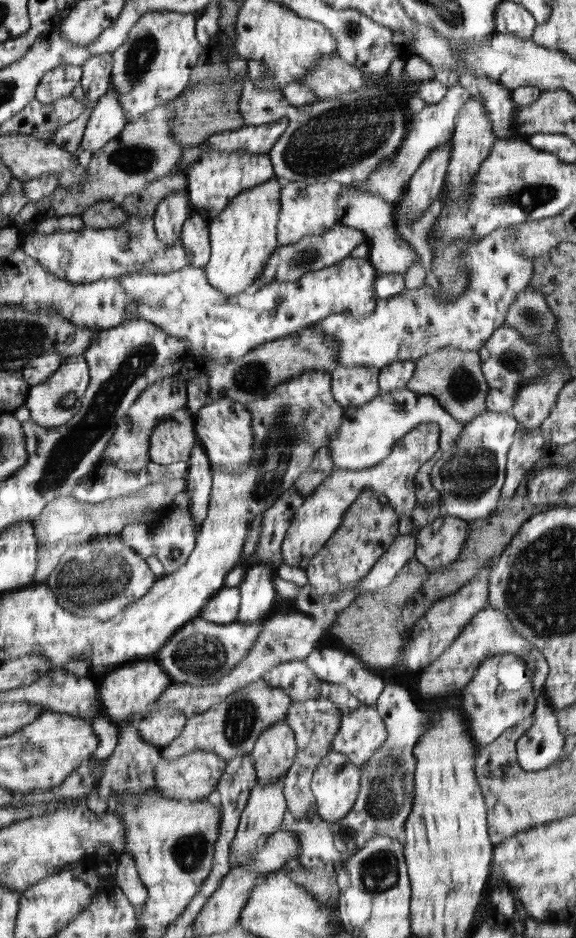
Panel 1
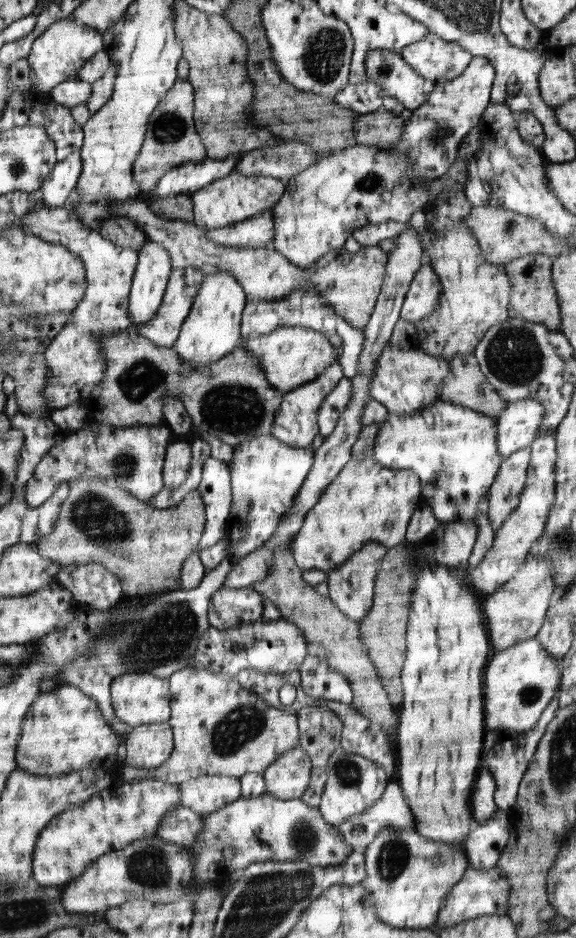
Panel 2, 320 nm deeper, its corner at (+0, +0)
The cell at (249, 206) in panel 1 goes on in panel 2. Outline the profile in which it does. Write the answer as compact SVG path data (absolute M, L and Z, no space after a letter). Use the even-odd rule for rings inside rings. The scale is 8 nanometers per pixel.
M226 272L204 273L200 292L194 298L187 318L181 323L180 334L175 338L172 350L185 365L205 367L229 355L240 343L240 316L246 303L244 289Z

